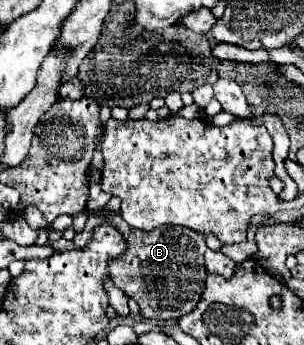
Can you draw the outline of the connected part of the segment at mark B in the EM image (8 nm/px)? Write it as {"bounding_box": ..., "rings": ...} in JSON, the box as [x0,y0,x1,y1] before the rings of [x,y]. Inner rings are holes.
{"bounding_box":[110,214,208,320],"rings":[[[114,214],[114,224],[128,240],[128,252],[110,264],[112,282],[140,306],[144,318],[178,320],[188,314],[204,292],[206,266],[204,252],[208,250],[202,234],[176,224],[164,224],[150,232],[130,228],[120,214]]]}

